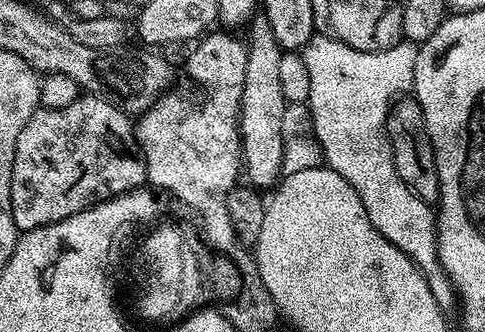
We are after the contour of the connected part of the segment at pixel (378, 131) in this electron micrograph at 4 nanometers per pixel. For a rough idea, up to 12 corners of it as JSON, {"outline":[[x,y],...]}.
{"outline":[[419,46],[301,50],[312,134],[444,311],[436,213],[400,179],[386,116]]}

